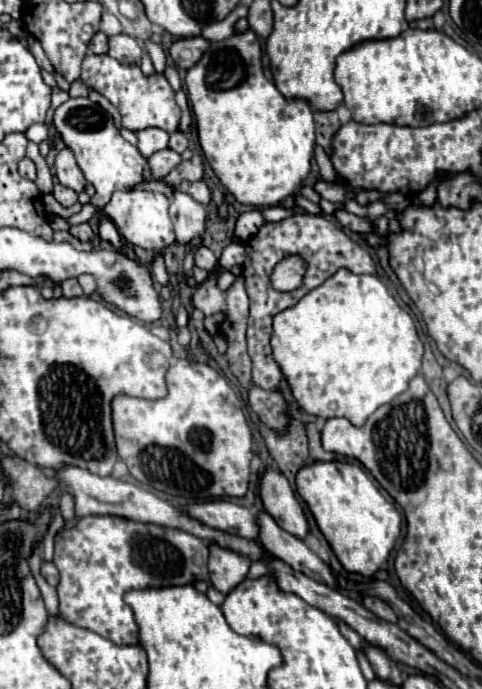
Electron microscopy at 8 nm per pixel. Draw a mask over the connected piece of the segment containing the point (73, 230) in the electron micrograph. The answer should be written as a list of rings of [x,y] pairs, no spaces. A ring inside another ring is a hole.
[[[77,224],[77,226],[71,226],[71,228],[69,228],[69,234],[71,234],[73,238],[81,240],[81,242],[87,242],[87,240],[91,240],[91,238],[95,236],[95,232],[91,230],[89,224]]]

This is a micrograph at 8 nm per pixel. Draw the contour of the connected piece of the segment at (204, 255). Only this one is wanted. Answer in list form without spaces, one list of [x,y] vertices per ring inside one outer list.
[[[201,246],[201,248],[195,252],[195,264],[197,264],[199,268],[207,270],[207,272],[213,272],[213,270],[217,268],[217,256],[215,256],[209,248]]]

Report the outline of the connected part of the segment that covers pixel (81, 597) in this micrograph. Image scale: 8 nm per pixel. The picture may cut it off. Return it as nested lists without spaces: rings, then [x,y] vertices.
[[[85,516],[73,528],[55,534],[53,564],[61,574],[57,586],[61,618],[115,644],[139,644],[139,628],[123,596],[129,590],[191,586],[199,578],[205,580],[205,558],[205,542],[183,530],[119,516]]]

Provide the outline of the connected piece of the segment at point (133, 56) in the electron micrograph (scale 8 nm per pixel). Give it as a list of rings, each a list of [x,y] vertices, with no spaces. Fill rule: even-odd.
[[[117,34],[109,38],[109,52],[111,58],[119,60],[121,64],[139,64],[143,48],[137,38],[127,34]]]

